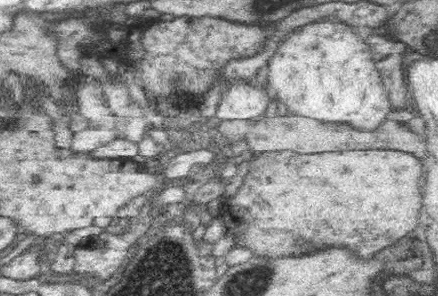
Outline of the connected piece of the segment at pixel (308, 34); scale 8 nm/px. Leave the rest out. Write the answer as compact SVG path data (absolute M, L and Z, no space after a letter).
M334 18L312 21L286 34L274 51L267 63L266 86L274 90L274 94L280 98L278 102L285 104L290 113L308 116L320 122L348 122L364 130L376 128L389 114L390 100L380 81L370 47L358 35L357 29L349 24Z

